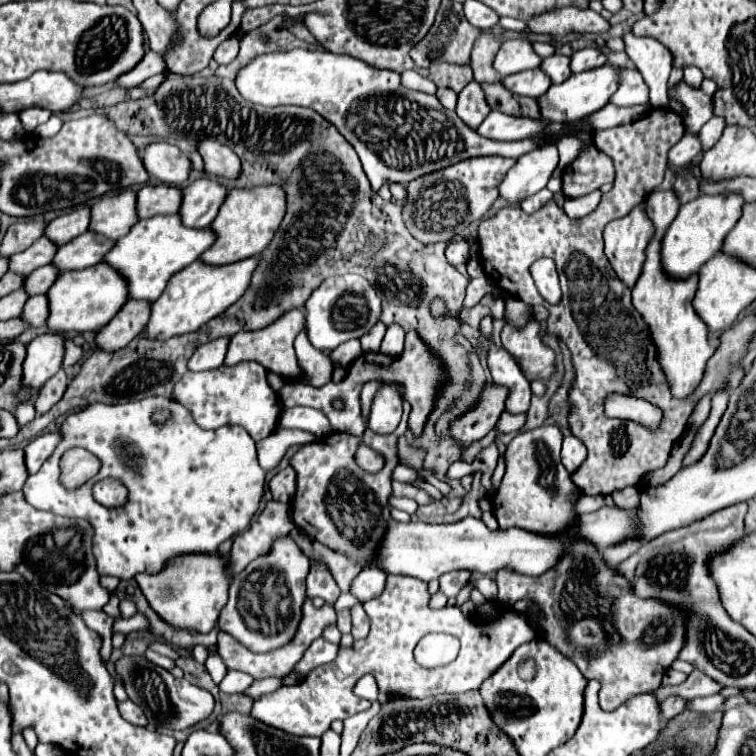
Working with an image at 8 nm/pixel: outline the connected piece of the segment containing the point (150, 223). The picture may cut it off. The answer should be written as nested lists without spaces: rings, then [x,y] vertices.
[[[179,214],[151,216],[139,220],[127,236],[119,238],[115,248],[105,256],[105,260],[127,276],[127,282],[131,286],[131,298],[155,302],[163,294],[171,276],[181,268],[185,268],[187,264],[199,260],[199,256],[207,248],[211,248],[215,240],[217,236],[211,228],[183,226]]]

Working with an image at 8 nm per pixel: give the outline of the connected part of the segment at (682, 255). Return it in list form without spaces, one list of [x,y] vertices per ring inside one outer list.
[[[739,192],[715,194],[715,196],[701,194],[699,198],[687,204],[681,204],[681,210],[677,218],[671,222],[671,226],[667,228],[667,234],[661,244],[663,270],[675,278],[695,274],[707,258],[711,258],[715,252],[721,250],[725,236],[731,232],[731,228],[741,218],[743,204],[745,200]]]

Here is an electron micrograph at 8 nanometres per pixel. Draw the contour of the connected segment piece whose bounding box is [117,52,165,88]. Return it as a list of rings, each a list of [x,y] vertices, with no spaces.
[[[147,52],[135,68],[131,68],[129,72],[125,72],[125,74],[121,74],[121,76],[117,78],[117,84],[119,84],[121,88],[129,88],[129,86],[141,84],[143,80],[159,74],[161,70],[165,70],[165,68],[163,68],[163,58],[161,58],[161,56],[155,56],[153,52]]]

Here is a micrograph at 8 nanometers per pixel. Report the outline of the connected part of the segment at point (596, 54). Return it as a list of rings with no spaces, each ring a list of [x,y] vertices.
[[[583,48],[571,56],[571,70],[585,72],[591,68],[599,68],[607,62],[607,56],[599,48]]]

